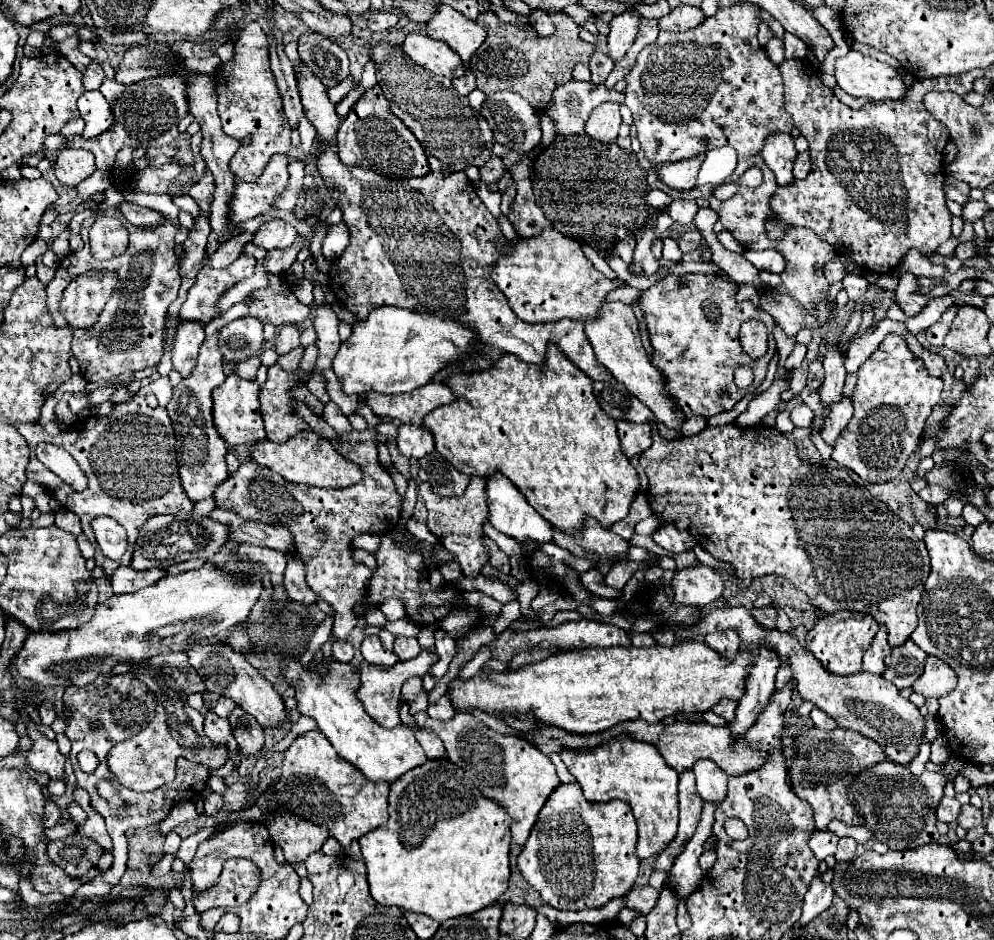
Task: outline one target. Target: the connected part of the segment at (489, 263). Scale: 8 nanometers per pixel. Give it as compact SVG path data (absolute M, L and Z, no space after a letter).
M305 64L299 66L297 82L303 112L325 140L317 168L325 184L333 188L333 200L341 206L343 222L351 234L345 252L333 260L329 272L331 290L347 310L363 320L371 308L391 304L419 314L455 320L475 330L481 342L511 352L531 364L541 364L547 342L555 342L591 380L611 380L607 368L597 362L581 322L559 320L547 326L531 326L519 320L509 308L507 298L491 280L491 268L495 268L495 260L503 252L511 250L511 242L503 236L497 220L485 208L465 172L451 172L447 176L429 172L421 178L399 180L373 170L345 166L333 146L339 116L335 104L327 98L325 86Z

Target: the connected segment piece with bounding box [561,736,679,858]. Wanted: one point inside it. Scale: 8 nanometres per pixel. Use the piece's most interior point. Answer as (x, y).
(624, 769)

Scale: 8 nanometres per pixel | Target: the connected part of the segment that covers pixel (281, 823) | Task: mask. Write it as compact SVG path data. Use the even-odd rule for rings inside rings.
M289 812L277 814L273 822L267 826L267 830L271 838L281 844L285 860L289 864L305 862L307 856L319 852L323 842L329 838L327 828L305 822L297 816L291 816Z

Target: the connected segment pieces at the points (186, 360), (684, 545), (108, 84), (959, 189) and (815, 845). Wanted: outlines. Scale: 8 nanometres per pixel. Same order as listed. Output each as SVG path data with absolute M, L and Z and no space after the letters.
M181 320L175 330L173 340L173 368L187 378L197 362L197 350L199 344L205 340L203 324L191 324L191 320Z
M663 524L661 528L657 528L651 538L665 550L673 552L673 554L679 554L679 552L685 552L689 548L695 546L695 538L687 532L687 530L677 530L673 524Z
M105 78L105 82L101 84L101 88L99 88L101 92L103 92L103 96L113 104L113 100L117 98L117 96L121 96L123 94L123 90L125 90L125 86L121 84L121 82L117 82L117 80L109 80L109 78Z
M947 178L945 180L945 194L949 200L955 200L959 204L967 204L969 202L969 186L955 180L955 178Z
M815 830L815 832L811 834L809 848L813 850L813 854L815 854L817 860L825 860L827 856L833 856L833 854L835 854L837 842L839 842L839 836L835 836L835 834L831 834L831 832Z

